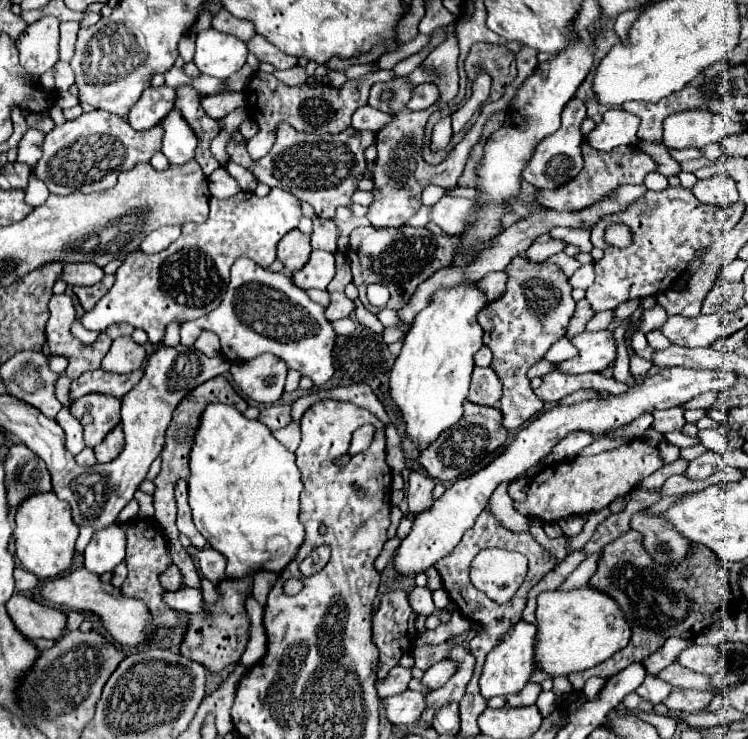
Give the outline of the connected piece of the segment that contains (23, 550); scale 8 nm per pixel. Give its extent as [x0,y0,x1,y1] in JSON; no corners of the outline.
[12,491,78,579]

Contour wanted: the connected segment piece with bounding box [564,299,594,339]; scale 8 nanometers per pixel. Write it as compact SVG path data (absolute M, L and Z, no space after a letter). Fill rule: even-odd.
M580 299L580 301L576 303L576 311L574 311L572 319L570 319L570 325L568 325L564 337L566 337L566 339L572 339L574 335L582 333L584 327L586 327L586 323L588 323L592 317L594 317L594 311L590 309L590 303L588 303L586 299Z

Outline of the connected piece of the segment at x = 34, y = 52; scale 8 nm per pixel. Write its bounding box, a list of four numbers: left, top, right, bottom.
[16,17,60,75]

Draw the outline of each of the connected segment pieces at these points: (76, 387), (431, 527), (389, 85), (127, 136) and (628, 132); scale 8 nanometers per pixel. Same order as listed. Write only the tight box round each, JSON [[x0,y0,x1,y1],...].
[[70,369,142,401],[394,367,732,577],[366,77,516,227],[34,109,162,195],[586,109,638,151]]

